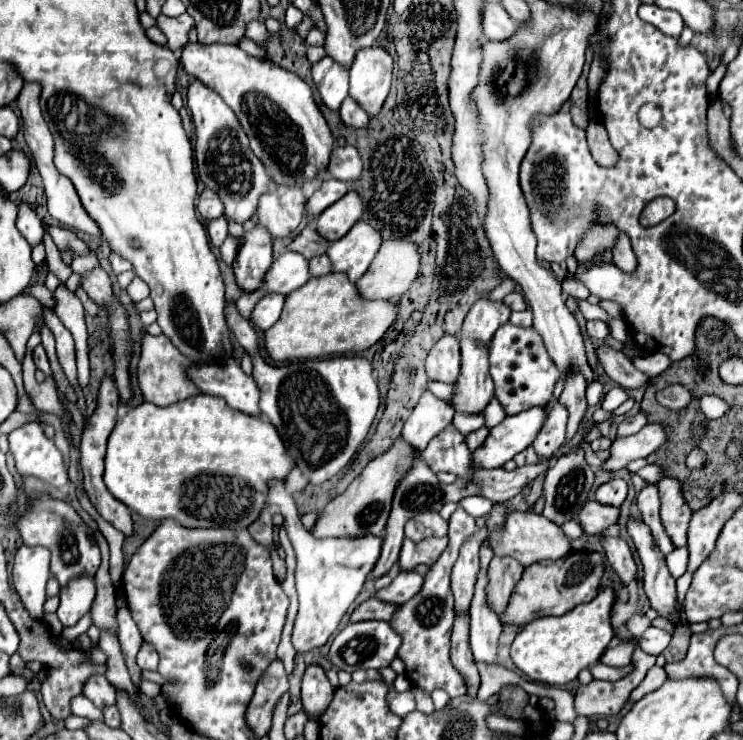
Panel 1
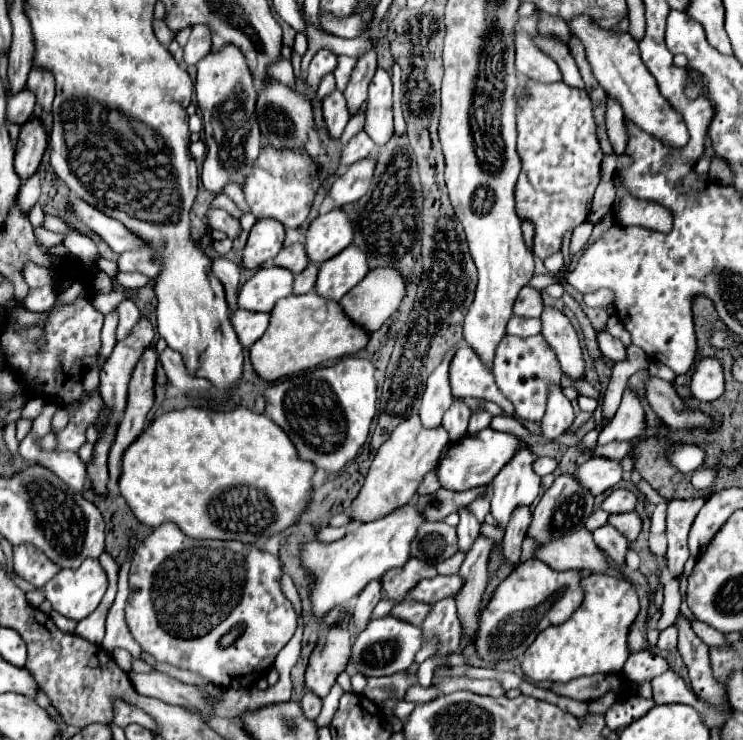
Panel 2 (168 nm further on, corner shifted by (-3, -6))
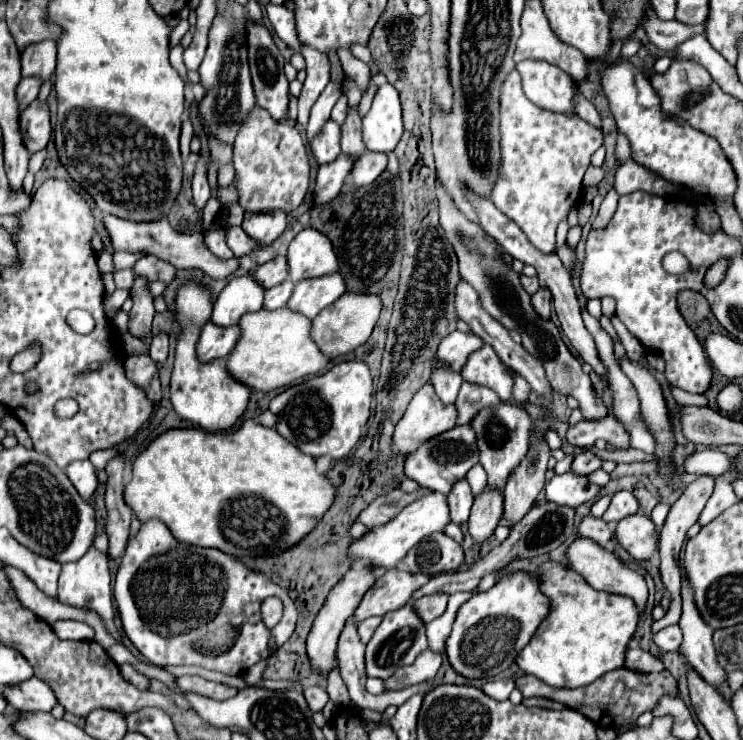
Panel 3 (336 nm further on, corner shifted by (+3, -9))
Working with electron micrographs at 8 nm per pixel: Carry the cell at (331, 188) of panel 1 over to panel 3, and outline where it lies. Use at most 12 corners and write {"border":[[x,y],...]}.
{"border":[[363,152],[351,170],[353,186],[371,184],[387,168],[387,154]]}

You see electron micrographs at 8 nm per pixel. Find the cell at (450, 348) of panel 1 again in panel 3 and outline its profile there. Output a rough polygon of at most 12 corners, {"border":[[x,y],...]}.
{"border":[[487,344],[469,356],[461,376],[511,400],[513,378]]}

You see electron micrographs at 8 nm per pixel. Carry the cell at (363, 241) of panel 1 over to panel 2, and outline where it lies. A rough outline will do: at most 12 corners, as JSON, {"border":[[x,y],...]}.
{"border":[[349,245],[319,267],[315,293],[339,301],[367,275],[367,257]]}

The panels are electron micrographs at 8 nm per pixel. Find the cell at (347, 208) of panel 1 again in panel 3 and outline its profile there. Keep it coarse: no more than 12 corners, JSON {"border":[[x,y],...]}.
{"border":[[317,228],[289,244],[293,282],[337,272],[333,244]]}

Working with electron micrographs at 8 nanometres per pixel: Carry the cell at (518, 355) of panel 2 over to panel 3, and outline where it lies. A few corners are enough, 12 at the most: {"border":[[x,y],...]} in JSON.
{"border":[[513,372],[513,402],[529,402],[529,382]]}

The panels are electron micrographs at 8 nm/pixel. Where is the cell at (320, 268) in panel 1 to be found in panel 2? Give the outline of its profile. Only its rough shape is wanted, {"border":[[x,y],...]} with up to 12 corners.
{"border":[[307,265],[293,281],[293,295],[313,291],[319,265]]}

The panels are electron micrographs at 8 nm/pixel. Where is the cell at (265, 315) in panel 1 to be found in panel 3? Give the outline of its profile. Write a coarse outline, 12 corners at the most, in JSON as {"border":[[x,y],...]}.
{"border":[[207,322],[197,342],[201,362],[225,360],[241,338],[239,326]]}

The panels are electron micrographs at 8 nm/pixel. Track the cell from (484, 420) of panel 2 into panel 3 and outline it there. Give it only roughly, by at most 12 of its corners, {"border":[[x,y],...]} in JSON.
{"border":[[463,382],[457,424],[469,426],[481,408],[497,408],[493,390]]}

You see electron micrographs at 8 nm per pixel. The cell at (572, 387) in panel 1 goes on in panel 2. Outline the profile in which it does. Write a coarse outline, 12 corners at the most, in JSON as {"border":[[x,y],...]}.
{"border":[[545,305],[541,335],[571,379],[585,379],[577,333],[563,311]]}

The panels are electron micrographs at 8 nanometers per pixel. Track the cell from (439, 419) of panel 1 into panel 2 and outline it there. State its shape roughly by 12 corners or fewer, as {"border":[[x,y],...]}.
{"border":[[457,347],[447,351],[427,379],[421,421],[441,425],[453,401],[449,365]]}

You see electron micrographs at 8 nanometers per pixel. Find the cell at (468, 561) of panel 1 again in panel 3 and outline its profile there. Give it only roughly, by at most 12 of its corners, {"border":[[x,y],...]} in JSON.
{"border":[[459,480],[447,496],[451,522],[467,524],[473,494]]}

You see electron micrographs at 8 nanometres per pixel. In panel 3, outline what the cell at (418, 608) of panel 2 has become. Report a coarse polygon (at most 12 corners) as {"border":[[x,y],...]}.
{"border":[[447,594],[423,596],[413,602],[425,624],[447,608]]}

